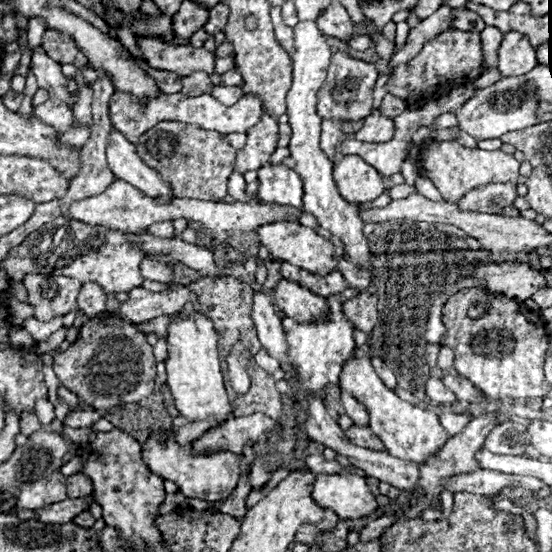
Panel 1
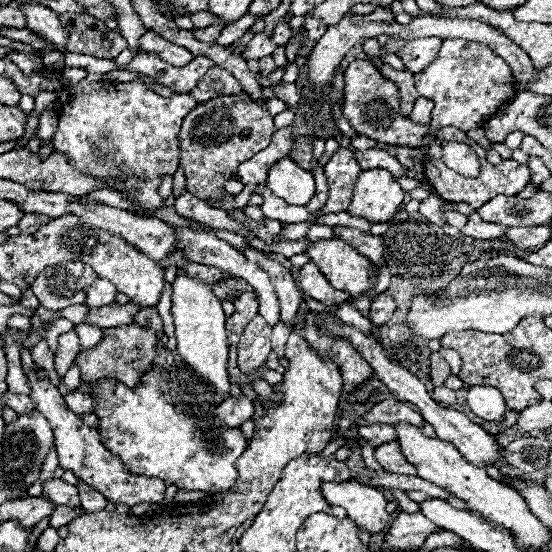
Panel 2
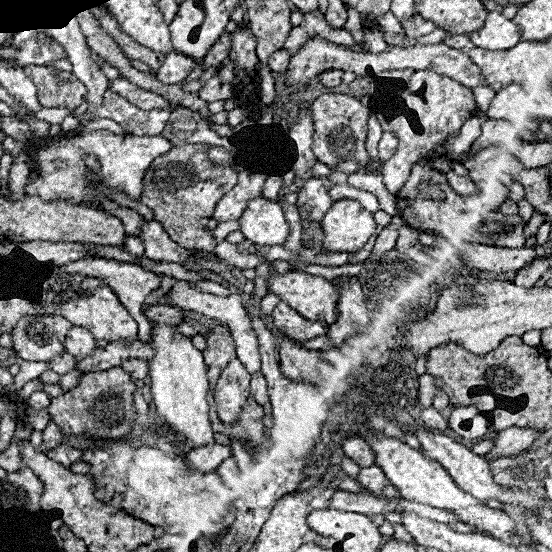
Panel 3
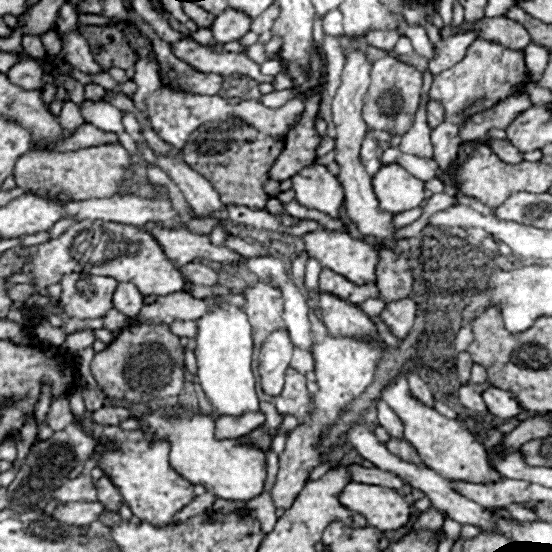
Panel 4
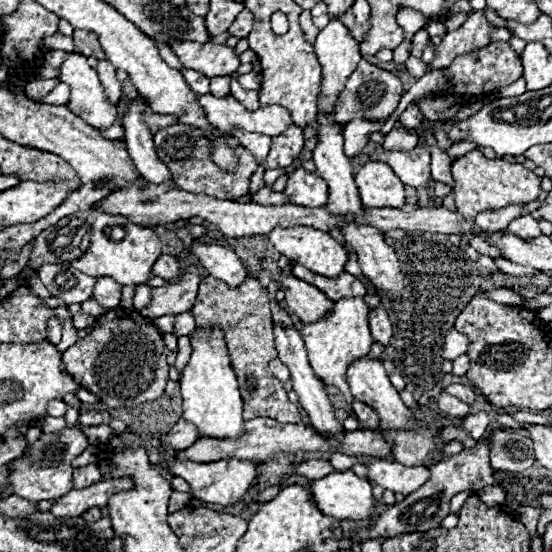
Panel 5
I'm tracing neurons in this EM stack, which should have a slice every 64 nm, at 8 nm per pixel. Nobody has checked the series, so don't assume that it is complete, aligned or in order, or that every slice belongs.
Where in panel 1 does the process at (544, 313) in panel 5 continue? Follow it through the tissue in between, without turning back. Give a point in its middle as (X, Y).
(548, 297)

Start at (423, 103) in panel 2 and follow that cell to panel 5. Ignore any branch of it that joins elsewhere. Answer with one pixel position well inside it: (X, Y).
(412, 119)

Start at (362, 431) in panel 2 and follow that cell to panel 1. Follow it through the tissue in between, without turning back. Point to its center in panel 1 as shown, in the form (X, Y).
(354, 410)

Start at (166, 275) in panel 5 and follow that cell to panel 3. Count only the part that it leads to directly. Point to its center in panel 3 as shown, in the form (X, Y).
(168, 315)

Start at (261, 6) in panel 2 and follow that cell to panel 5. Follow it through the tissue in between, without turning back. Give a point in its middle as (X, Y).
(241, 28)

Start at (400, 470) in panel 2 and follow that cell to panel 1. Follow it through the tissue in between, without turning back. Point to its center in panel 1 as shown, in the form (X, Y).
(362, 437)

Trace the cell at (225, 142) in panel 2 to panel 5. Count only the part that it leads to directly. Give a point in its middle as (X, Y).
(185, 150)

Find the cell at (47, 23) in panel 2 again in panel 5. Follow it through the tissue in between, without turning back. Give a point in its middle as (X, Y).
(88, 102)

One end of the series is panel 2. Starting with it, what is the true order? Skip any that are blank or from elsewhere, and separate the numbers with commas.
2, 3, 4, 1, 5

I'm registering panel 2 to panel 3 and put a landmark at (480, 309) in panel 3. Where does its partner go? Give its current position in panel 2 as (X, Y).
(499, 290)

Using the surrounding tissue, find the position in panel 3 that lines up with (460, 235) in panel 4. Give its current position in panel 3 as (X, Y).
(414, 268)

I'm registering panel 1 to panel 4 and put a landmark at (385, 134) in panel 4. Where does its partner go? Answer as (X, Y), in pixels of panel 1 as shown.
(344, 126)

